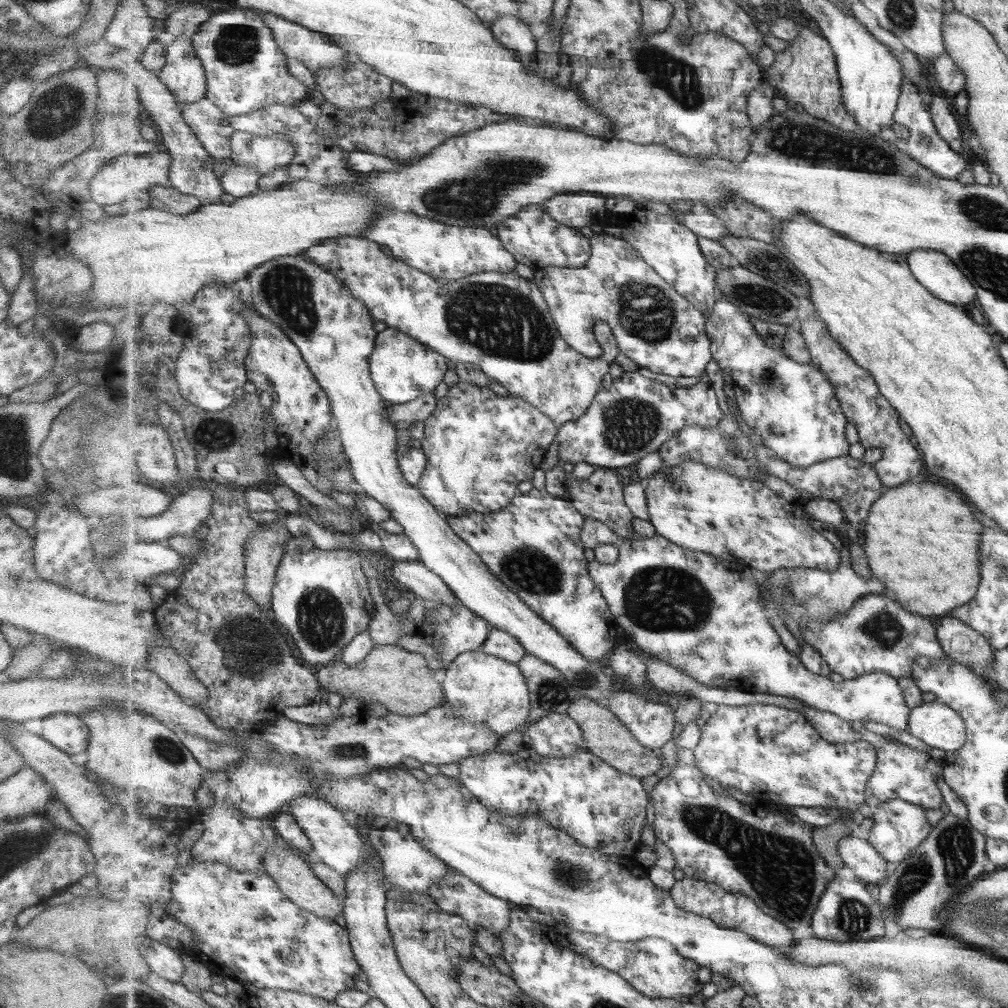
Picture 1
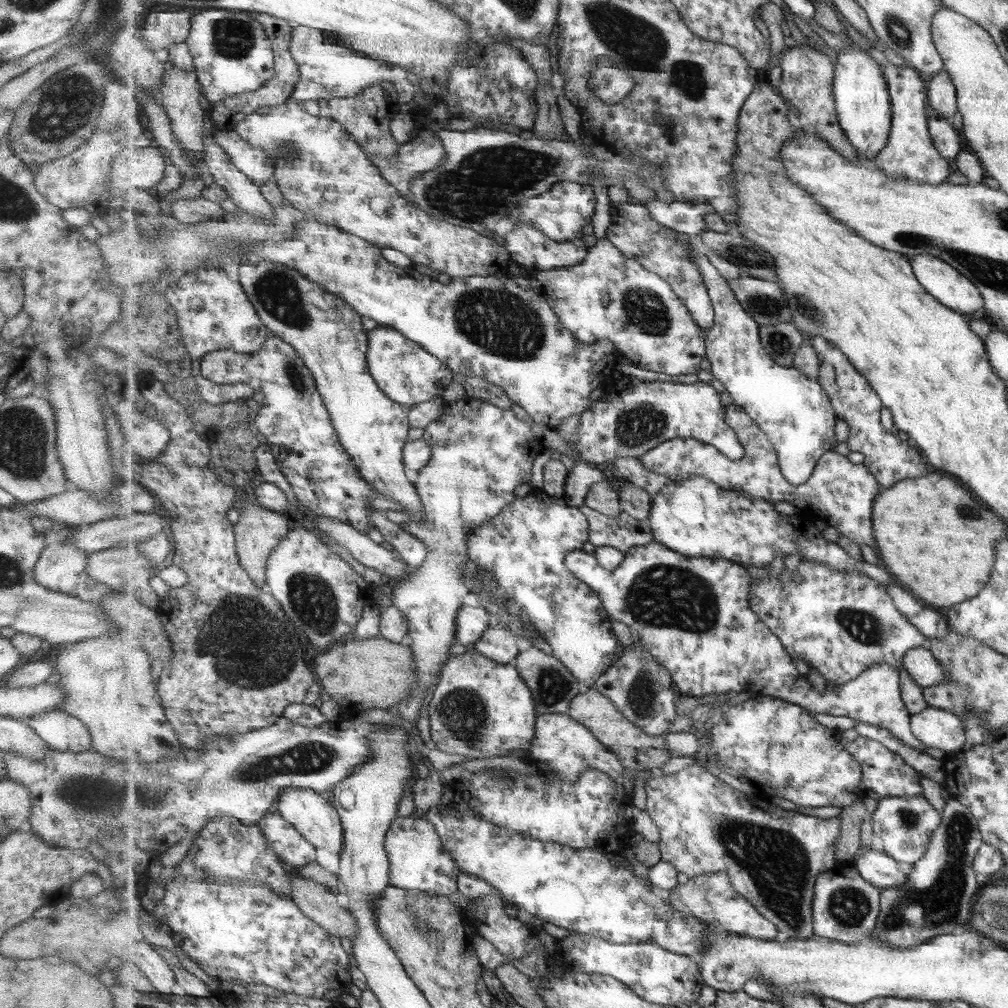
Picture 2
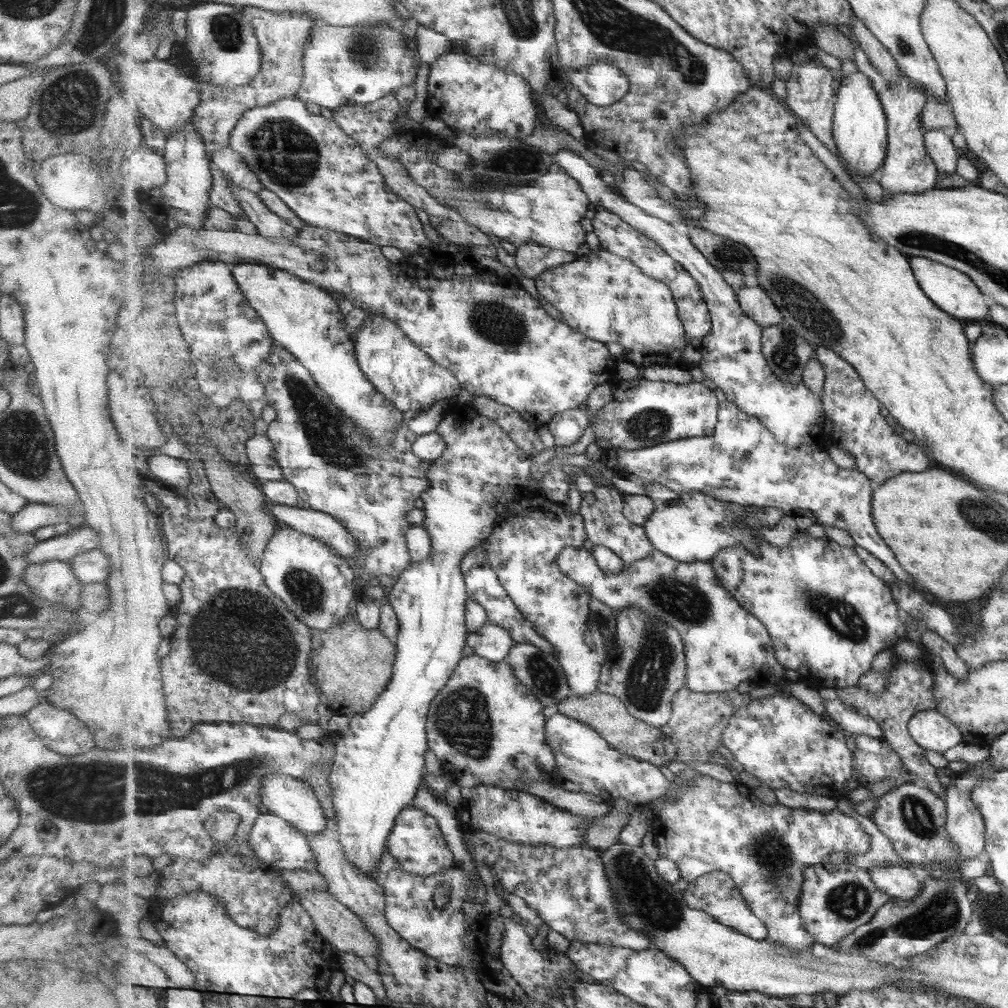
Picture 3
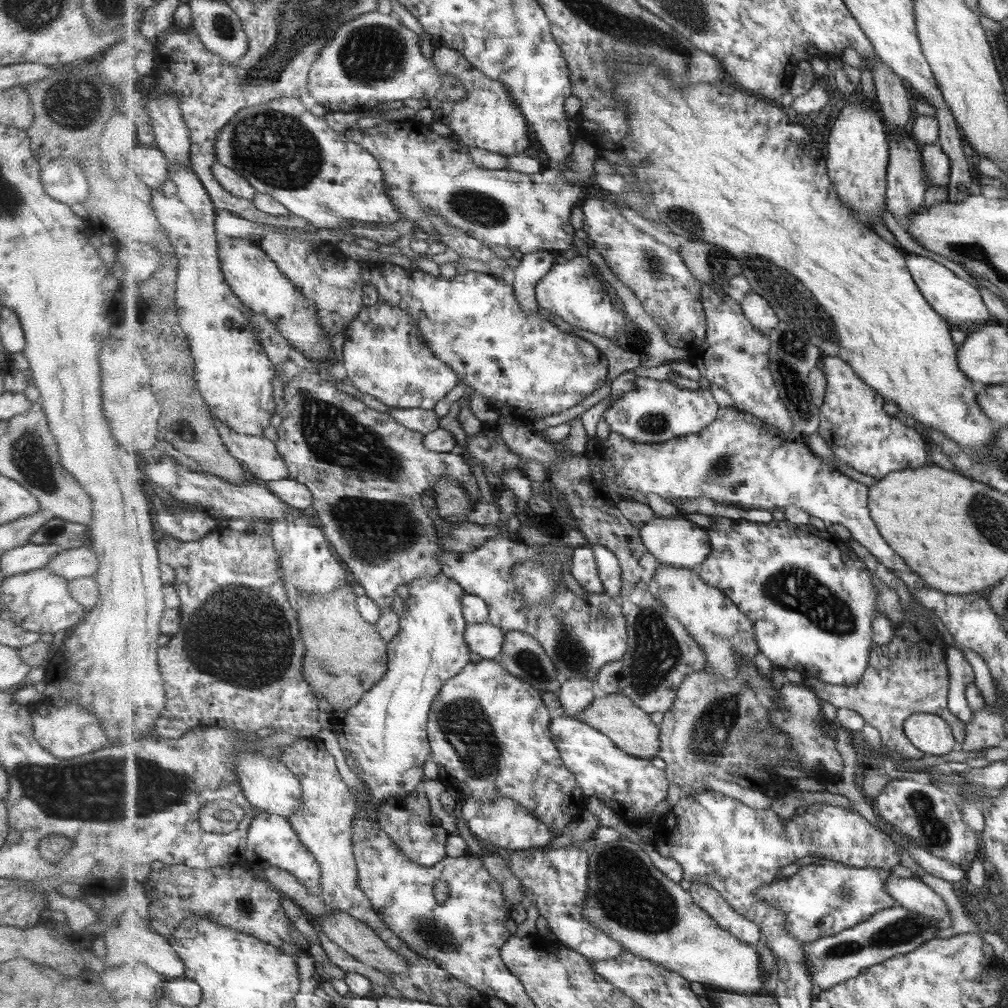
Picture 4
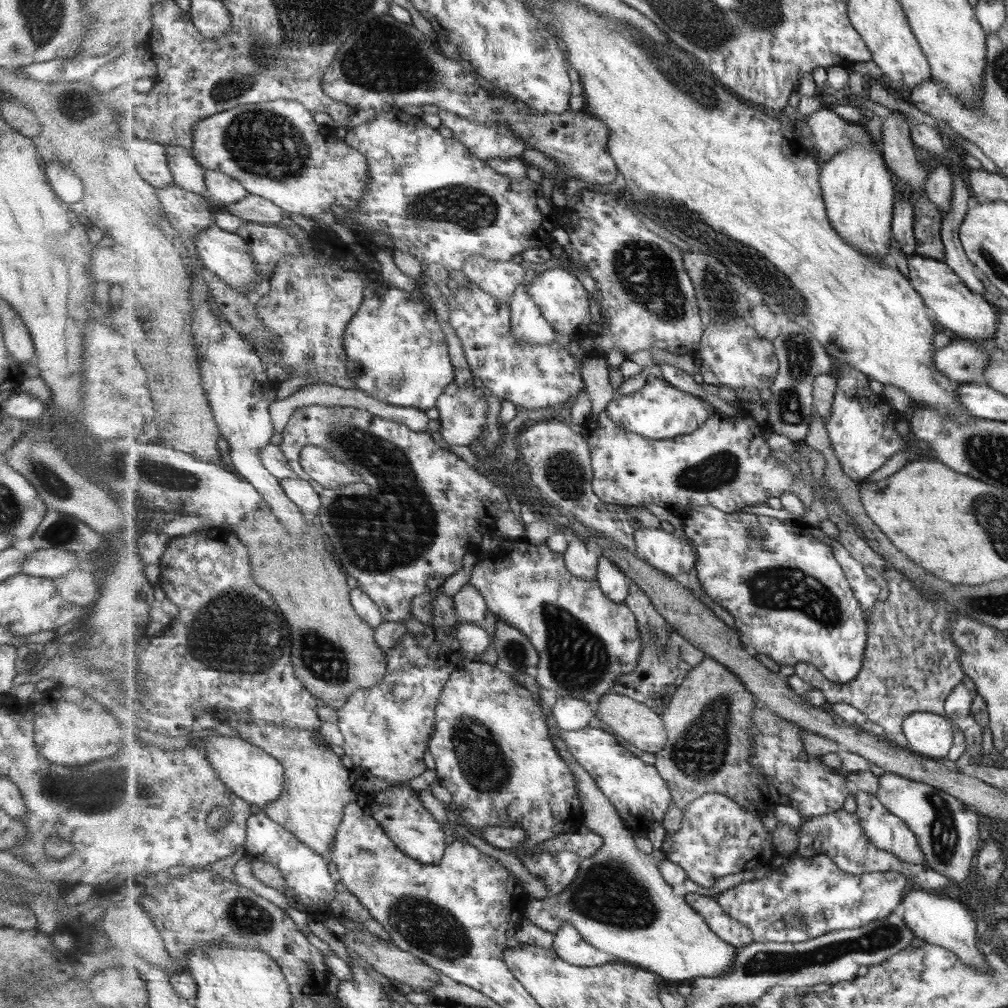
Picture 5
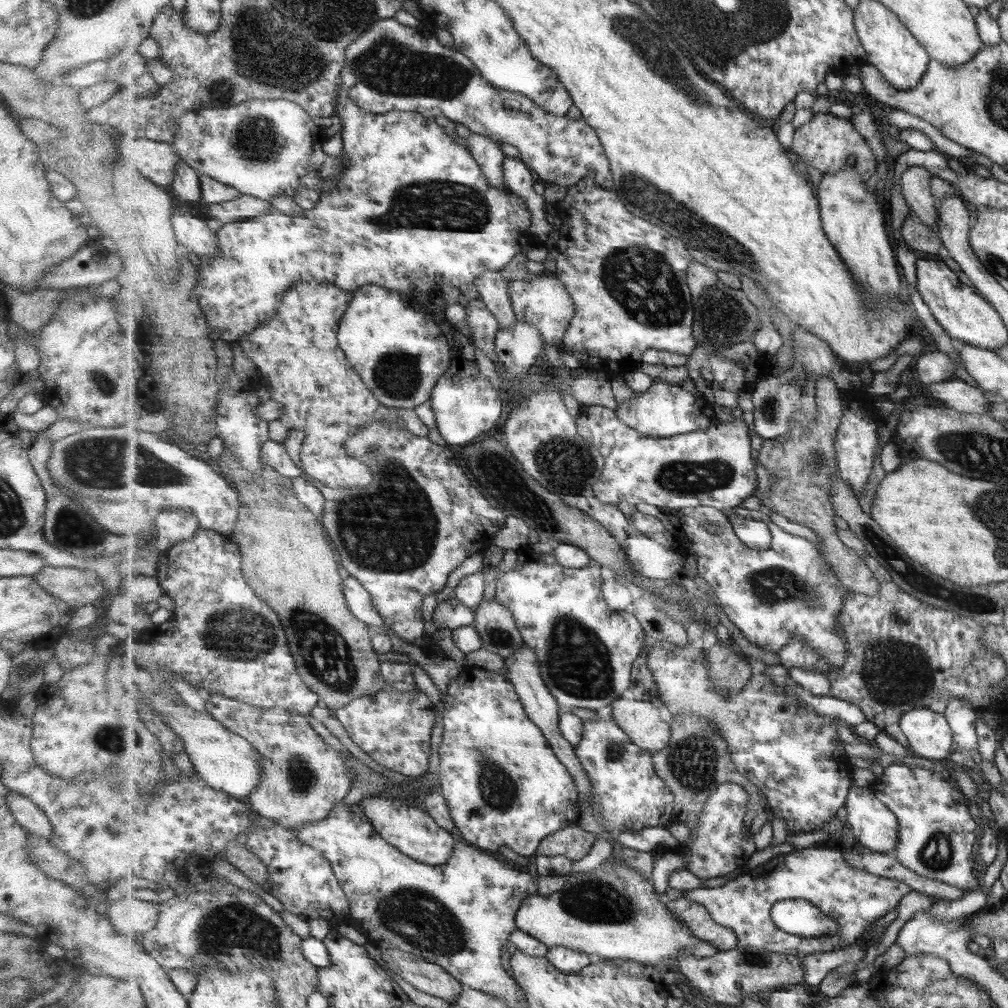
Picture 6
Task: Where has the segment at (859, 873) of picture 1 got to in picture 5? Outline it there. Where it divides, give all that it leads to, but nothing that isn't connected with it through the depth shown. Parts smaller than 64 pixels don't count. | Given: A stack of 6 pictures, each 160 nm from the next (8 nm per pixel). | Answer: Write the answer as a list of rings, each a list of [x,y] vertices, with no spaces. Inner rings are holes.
[[[911,886],[904,896],[900,913],[903,920],[914,929],[914,935],[922,938],[926,944],[938,944],[943,948],[949,948],[963,961],[963,964],[974,966],[980,972],[990,972],[990,964],[986,956],[981,954],[977,948],[977,942],[979,942],[977,917],[971,916],[971,912],[968,912],[959,900],[938,895],[938,892]]]

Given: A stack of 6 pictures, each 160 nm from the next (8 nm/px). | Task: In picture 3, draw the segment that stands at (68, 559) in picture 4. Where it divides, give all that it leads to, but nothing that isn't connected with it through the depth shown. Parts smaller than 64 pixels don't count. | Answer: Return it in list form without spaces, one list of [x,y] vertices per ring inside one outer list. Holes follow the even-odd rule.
[[[95,549],[82,552],[68,560],[72,573],[82,584],[104,583],[108,573],[107,557]]]

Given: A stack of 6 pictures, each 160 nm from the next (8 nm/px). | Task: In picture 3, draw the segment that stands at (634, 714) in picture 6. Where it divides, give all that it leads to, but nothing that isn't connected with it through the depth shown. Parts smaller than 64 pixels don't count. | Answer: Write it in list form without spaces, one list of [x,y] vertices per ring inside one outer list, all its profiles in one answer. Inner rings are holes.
[[[599,690],[589,696],[571,694],[559,702],[558,707],[563,715],[574,717],[574,720],[582,721],[583,724],[590,725],[591,728],[601,733],[612,748],[626,753],[627,756],[637,758],[637,760],[647,761],[657,766],[666,766],[671,760],[676,760],[679,754],[679,749],[665,732],[661,732],[659,728],[630,714],[626,701],[621,700],[618,696]]]

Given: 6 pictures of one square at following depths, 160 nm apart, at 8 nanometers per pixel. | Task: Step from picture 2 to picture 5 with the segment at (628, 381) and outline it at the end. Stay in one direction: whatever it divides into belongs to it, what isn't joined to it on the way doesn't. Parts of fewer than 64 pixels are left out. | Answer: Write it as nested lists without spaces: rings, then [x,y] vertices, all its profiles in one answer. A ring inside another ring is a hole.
[[[658,373],[649,375],[647,384],[639,392],[614,398],[606,411],[619,426],[653,440],[667,440],[698,431],[718,412],[709,402],[678,390]]]

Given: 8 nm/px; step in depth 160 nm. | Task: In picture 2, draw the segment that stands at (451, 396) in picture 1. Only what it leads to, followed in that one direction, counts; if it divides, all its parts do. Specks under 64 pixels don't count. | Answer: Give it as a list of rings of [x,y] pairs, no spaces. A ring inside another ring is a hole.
[[[468,395],[447,404],[443,416],[425,427],[423,439],[431,445],[432,457],[427,466],[418,472],[414,485],[422,497],[427,516],[423,521],[405,522],[403,528],[428,546],[428,558],[418,569],[414,569],[412,577],[398,582],[387,592],[386,600],[397,606],[409,623],[408,642],[413,649],[415,664],[418,665],[418,685],[412,695],[396,704],[389,712],[396,713],[397,717],[411,721],[412,724],[417,722],[423,710],[423,702],[429,696],[429,686],[437,682],[444,664],[450,659],[449,652],[457,641],[458,612],[465,596],[471,591],[464,577],[464,564],[470,559],[470,534],[501,514],[516,499],[513,492],[521,484],[530,485],[535,460],[547,450],[541,437],[533,434],[531,425],[517,418],[515,412]]]

